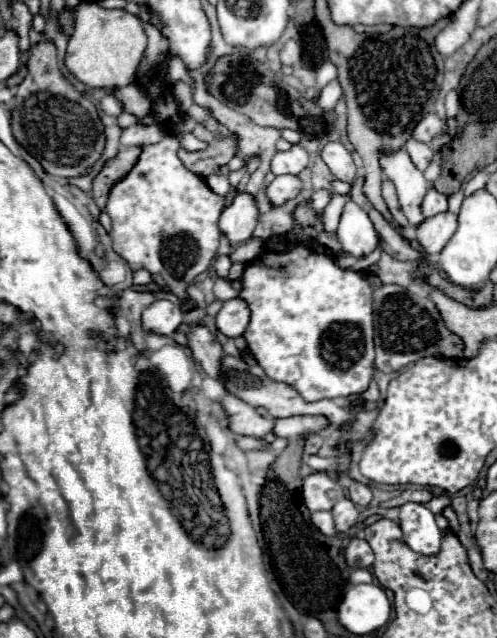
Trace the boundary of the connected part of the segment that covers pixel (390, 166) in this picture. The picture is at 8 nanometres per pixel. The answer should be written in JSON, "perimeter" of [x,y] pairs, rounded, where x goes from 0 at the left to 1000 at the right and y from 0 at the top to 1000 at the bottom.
{"perimeter":[[[815,232],[791,241],[771,241],[767,257],[771,257],[775,279],[783,279],[799,295],[803,320],[823,351],[839,357],[843,351],[855,348],[855,339],[847,332],[847,317],[855,301],[863,298],[863,285],[855,282],[851,270],[839,266],[839,260],[827,254]]]}

